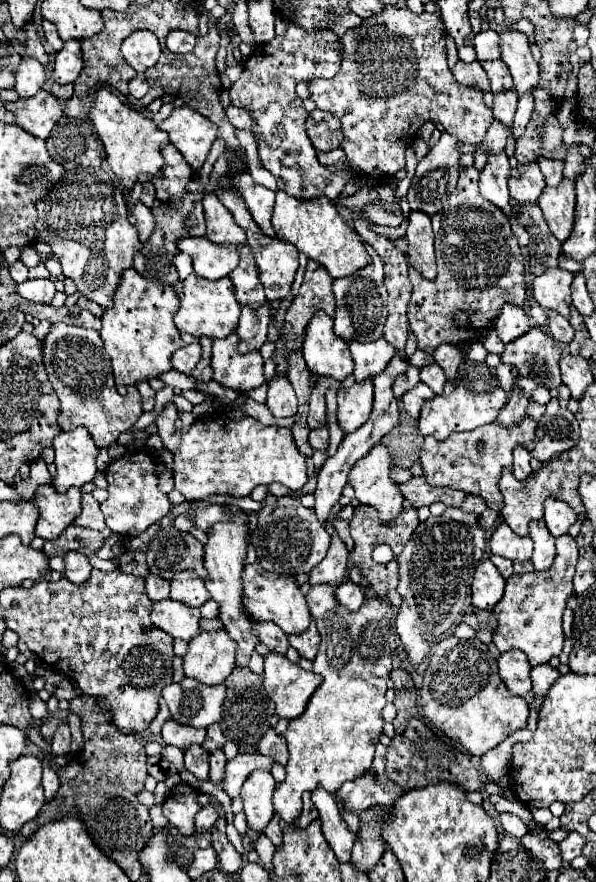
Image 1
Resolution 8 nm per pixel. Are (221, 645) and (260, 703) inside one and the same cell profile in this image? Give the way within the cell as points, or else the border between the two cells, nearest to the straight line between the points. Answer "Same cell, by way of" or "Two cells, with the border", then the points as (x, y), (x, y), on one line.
Two cells, with the border (224, 684), (224, 681), (228, 678), (228, 675), (232, 673), (234, 667), (236, 666)

